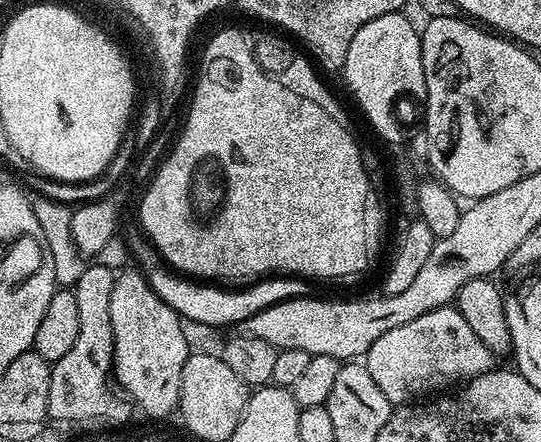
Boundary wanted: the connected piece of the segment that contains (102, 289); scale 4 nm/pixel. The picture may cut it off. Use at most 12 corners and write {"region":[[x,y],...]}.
{"region":[[84,266],[77,341],[51,364],[47,419],[117,410],[116,272]]}

